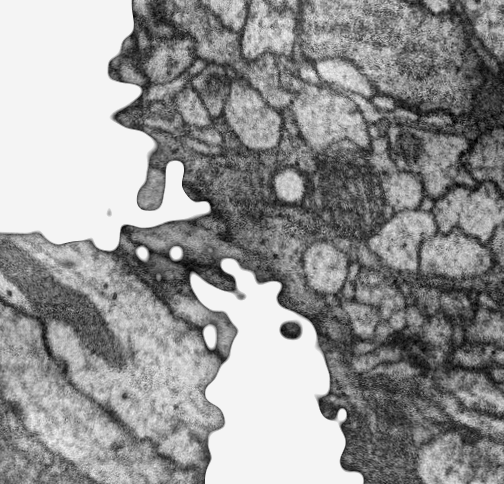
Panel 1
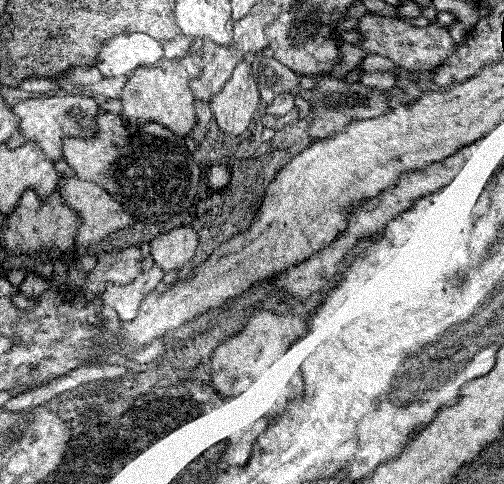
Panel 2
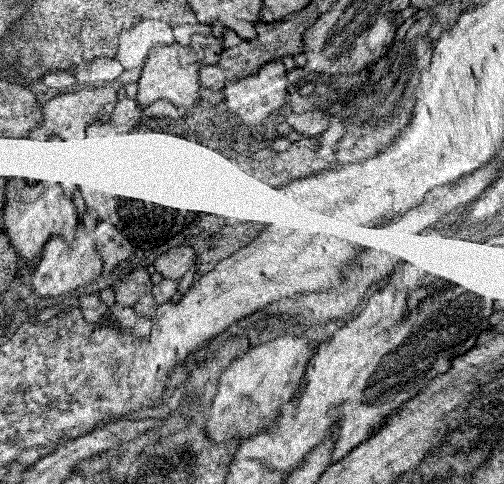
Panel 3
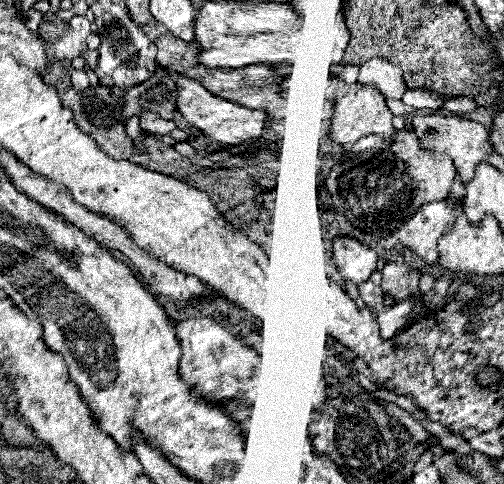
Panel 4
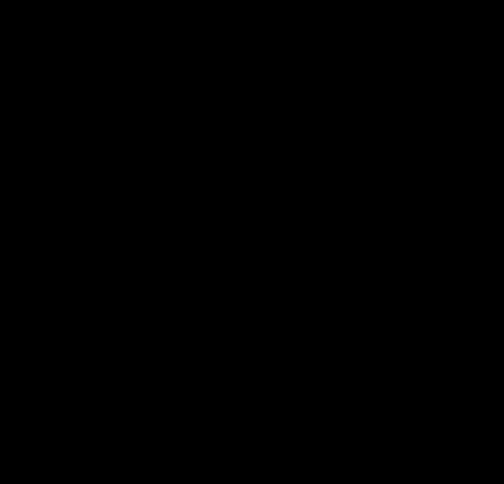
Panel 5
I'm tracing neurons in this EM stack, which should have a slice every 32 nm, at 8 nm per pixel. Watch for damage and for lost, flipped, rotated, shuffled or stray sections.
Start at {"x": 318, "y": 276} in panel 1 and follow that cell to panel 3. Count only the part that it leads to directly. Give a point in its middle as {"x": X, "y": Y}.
{"x": 175, "y": 262}

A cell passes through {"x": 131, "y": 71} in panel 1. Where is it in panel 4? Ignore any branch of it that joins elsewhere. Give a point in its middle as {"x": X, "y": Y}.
{"x": 92, "y": 59}

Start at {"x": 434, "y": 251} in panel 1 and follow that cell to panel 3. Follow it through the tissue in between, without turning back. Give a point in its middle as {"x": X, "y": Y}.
{"x": 59, "y": 272}

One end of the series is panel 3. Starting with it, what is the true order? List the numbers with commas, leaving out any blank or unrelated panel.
3, 4, 2, 1

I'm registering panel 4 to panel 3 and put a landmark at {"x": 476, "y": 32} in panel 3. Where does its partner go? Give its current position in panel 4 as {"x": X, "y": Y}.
{"x": 21, "y": 92}

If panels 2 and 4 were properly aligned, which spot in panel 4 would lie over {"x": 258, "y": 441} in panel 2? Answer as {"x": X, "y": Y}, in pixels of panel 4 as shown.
{"x": 233, "y": 420}

